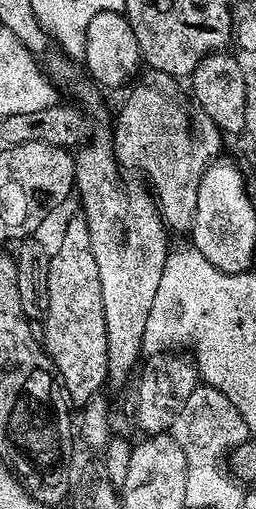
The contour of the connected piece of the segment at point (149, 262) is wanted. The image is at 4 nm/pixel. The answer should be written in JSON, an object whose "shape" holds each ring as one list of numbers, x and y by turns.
{"shape":[[109,140,92,142,82,145,76,151,73,181,76,193,78,195,81,193,81,206,85,209,83,217,89,223,91,252,95,256,95,264,99,264,99,288,103,288,103,316,107,324,107,372,109,373,107,382,108,385,121,386,129,377,130,379,134,377,142,357,143,328,146,327,147,316,150,315,151,304,154,303,155,292,158,291,164,262,171,251,171,244,169,244,171,234,161,219,161,209,158,208,157,199,152,193,140,181,129,182,126,186,121,183,121,178,117,175,119,163,113,142]]}

